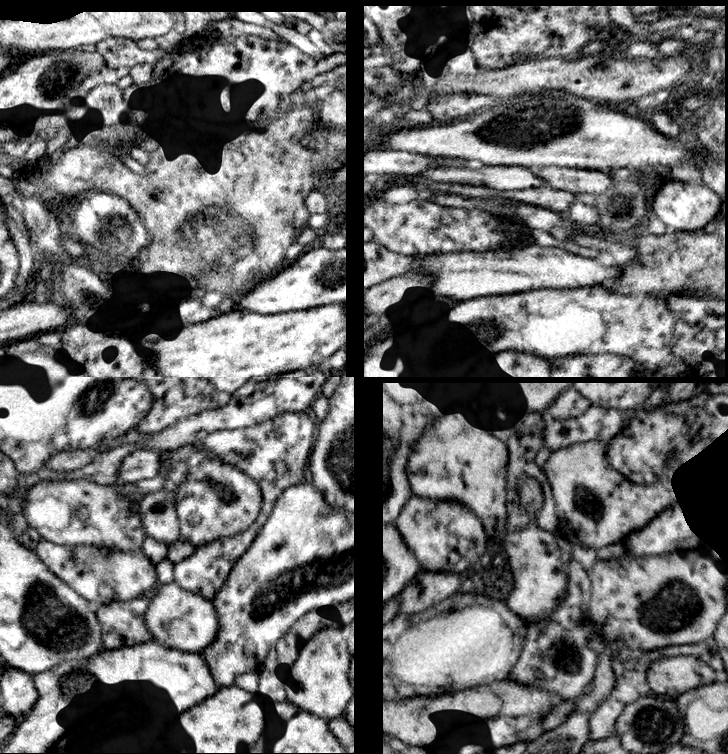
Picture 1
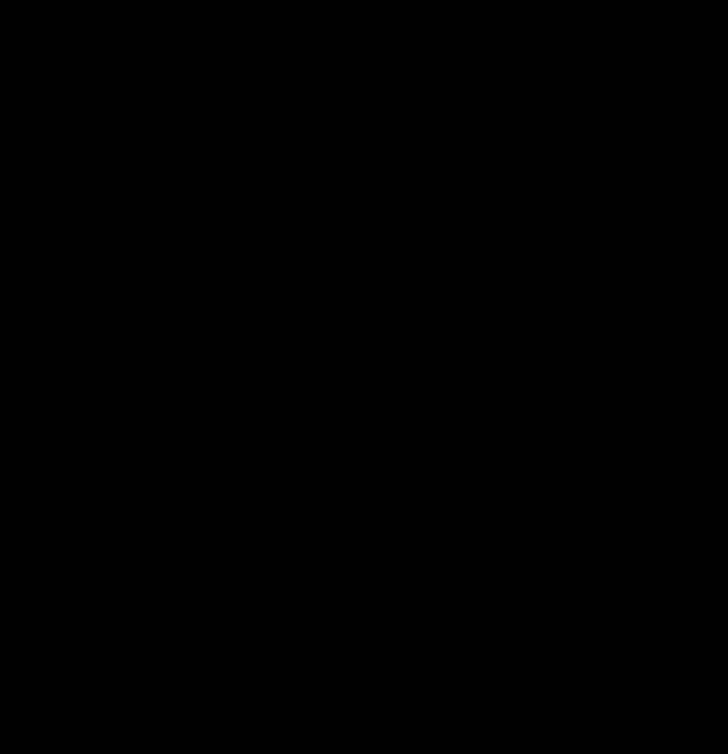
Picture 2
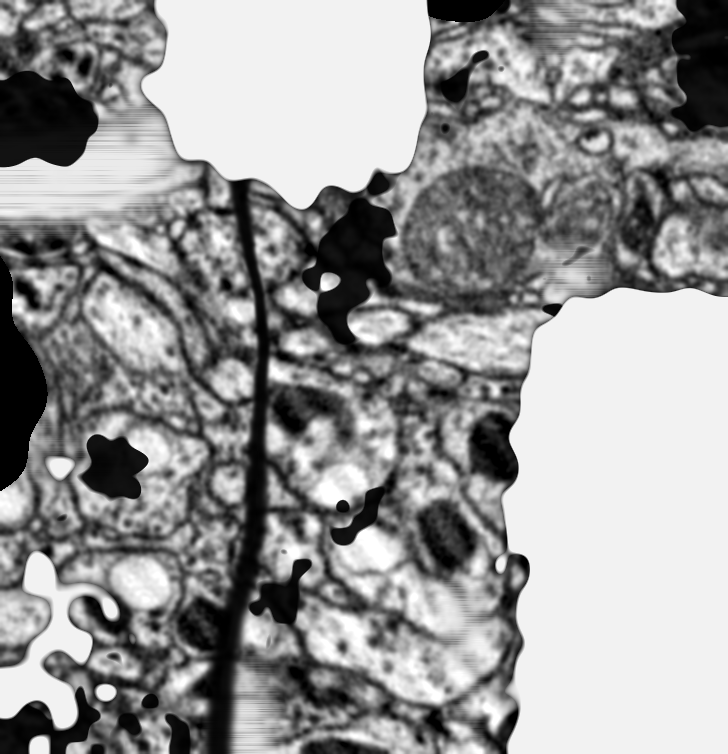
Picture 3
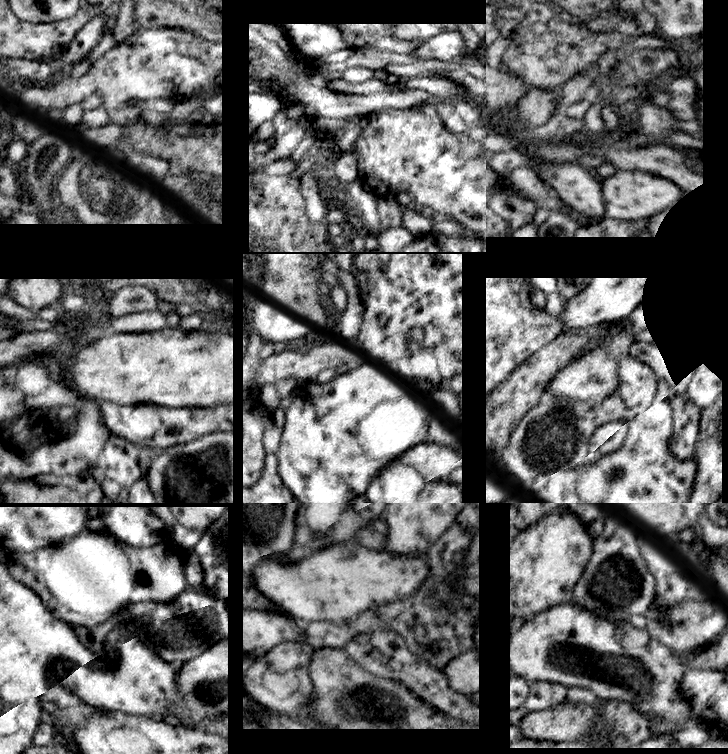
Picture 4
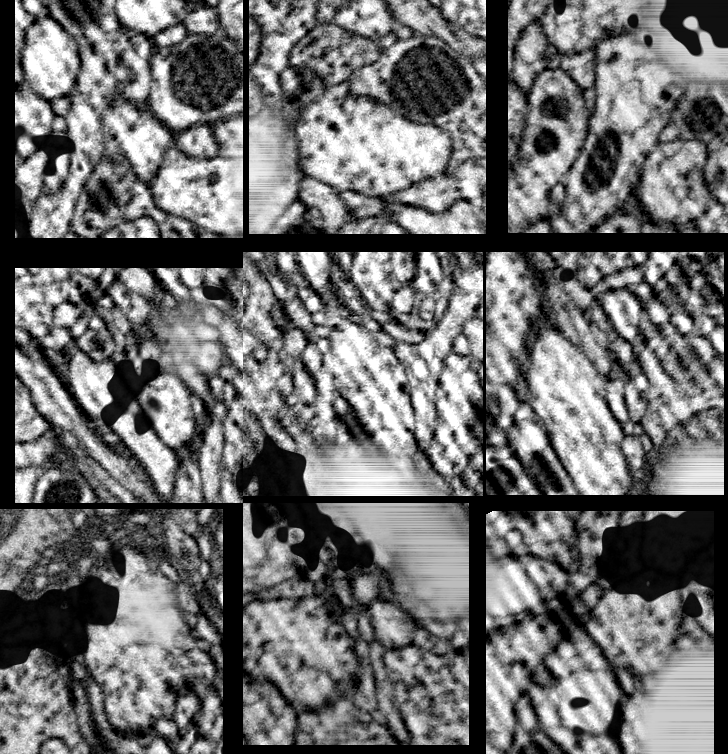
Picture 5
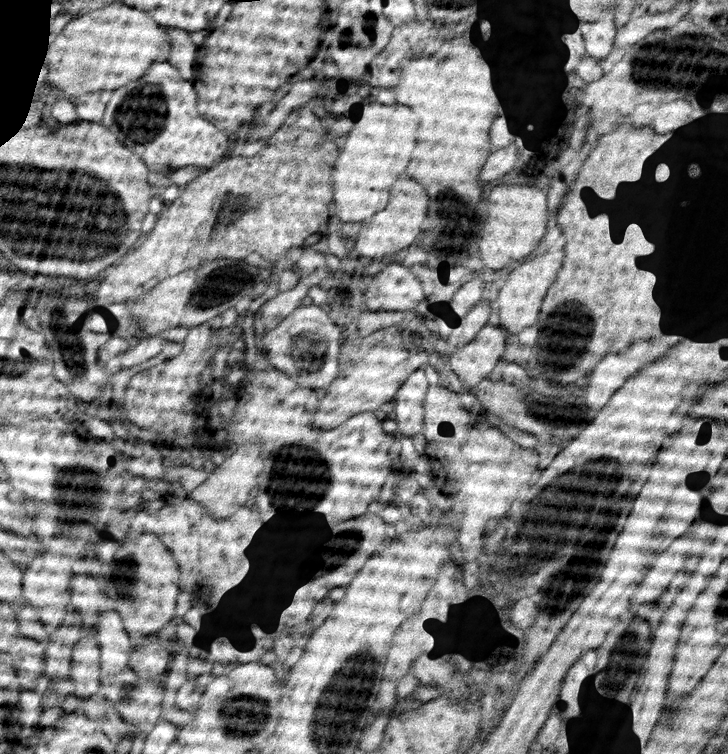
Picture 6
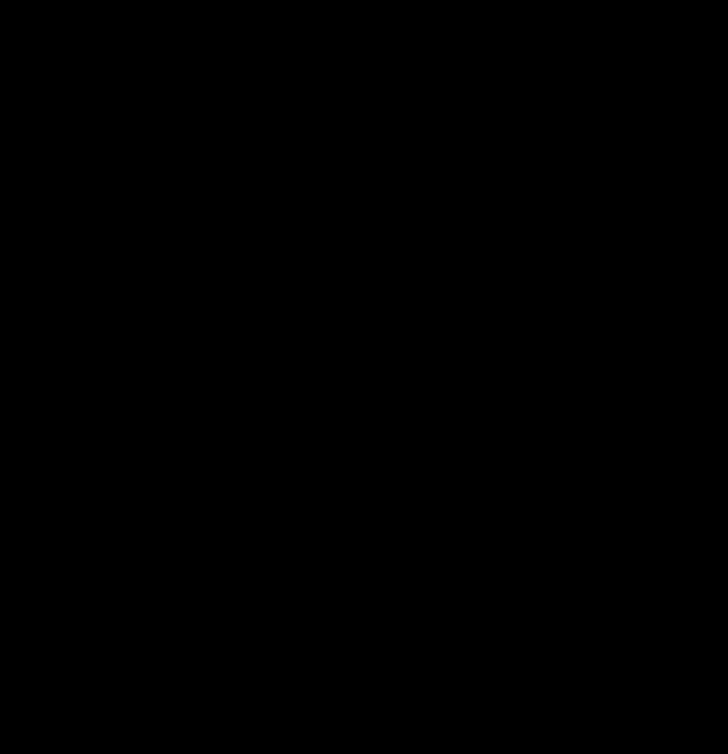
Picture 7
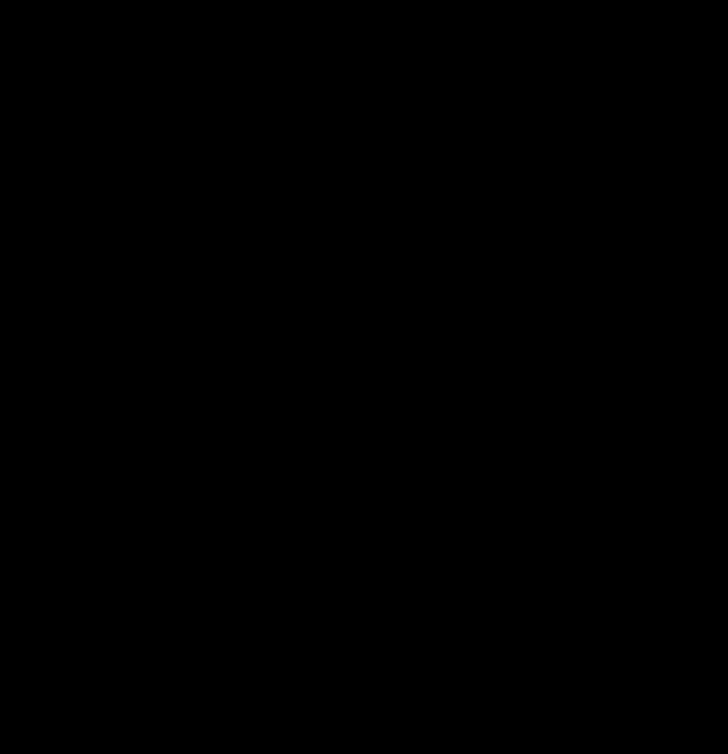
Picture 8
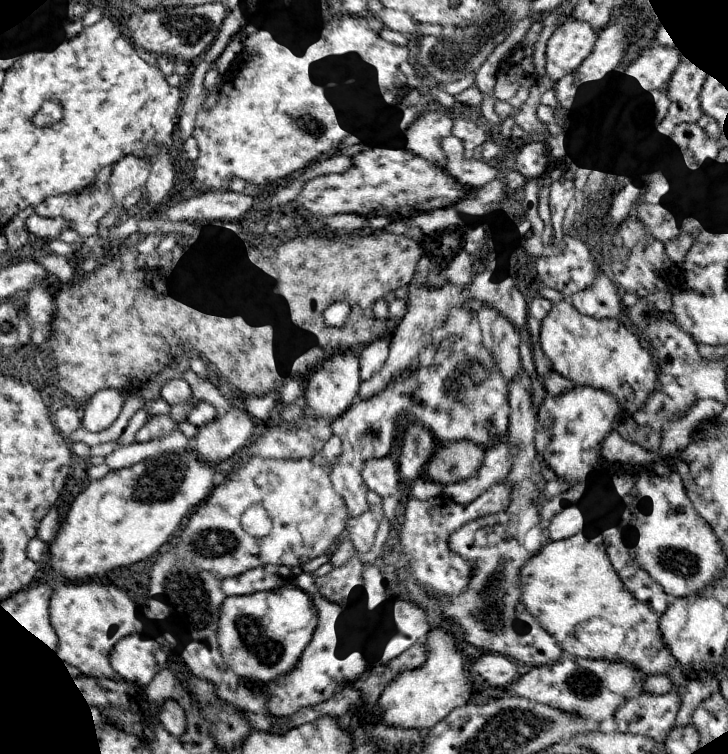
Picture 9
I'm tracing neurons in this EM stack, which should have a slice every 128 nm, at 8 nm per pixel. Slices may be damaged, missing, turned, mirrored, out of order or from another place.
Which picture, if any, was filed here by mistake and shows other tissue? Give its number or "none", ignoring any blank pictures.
6

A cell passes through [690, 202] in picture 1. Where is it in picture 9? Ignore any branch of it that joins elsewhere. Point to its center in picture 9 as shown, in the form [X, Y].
[572, 44]

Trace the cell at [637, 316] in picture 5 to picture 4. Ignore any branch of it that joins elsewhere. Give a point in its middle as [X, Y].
[35, 287]

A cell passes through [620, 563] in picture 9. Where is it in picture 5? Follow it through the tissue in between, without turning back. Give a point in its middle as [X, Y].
[580, 66]

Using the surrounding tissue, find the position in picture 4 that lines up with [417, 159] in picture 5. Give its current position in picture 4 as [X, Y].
[667, 446]

